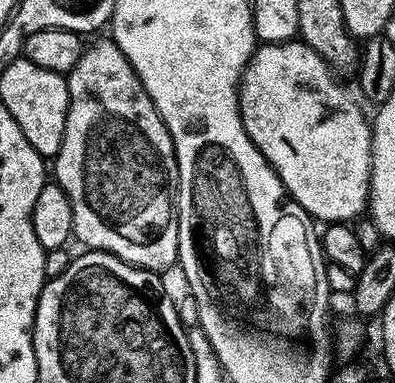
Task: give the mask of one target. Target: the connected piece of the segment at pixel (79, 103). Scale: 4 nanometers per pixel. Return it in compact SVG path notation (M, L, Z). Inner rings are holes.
M111 40L96 42L85 49L84 54L74 64L74 68L66 76L68 80L68 115L66 116L66 128L62 136L62 148L56 153L54 165L56 165L55 182L66 192L72 209L72 232L75 241L81 242L81 247L90 250L105 250L108 254L118 256L122 261L129 262L131 266L137 266L143 270L163 272L177 265L176 249L178 248L178 232L176 231L176 219L174 217L174 179L176 176L176 149L172 143L170 132L158 112L158 108L150 96L144 90L143 83L137 76L130 60L116 47Z

